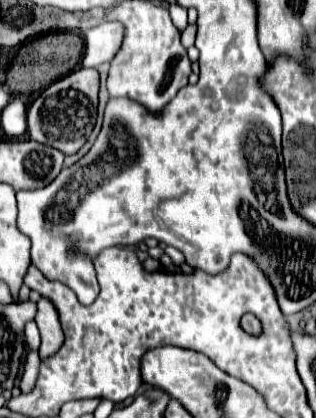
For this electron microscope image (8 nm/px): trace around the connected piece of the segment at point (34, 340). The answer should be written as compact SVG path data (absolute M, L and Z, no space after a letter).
M30 320L30 322L26 324L24 332L26 332L26 338L28 338L30 348L38 348L38 346L40 346L40 332L38 332L38 326L36 326L34 320Z

